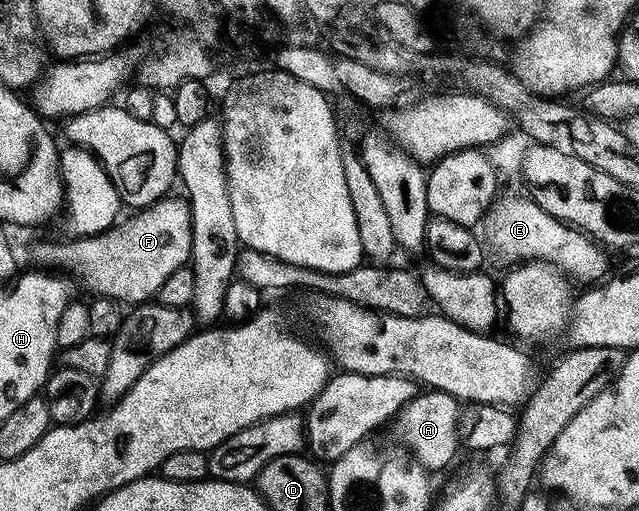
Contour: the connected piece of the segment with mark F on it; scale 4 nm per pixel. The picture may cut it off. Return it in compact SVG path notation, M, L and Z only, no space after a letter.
M166 195L146 209L134 212L130 221L122 220L108 232L69 241L39 242L37 261L41 265L38 266L60 271L70 278L78 277L83 288L113 301L144 303L156 298L163 283L175 271L186 268L192 255L190 204L184 196L173 196Z

